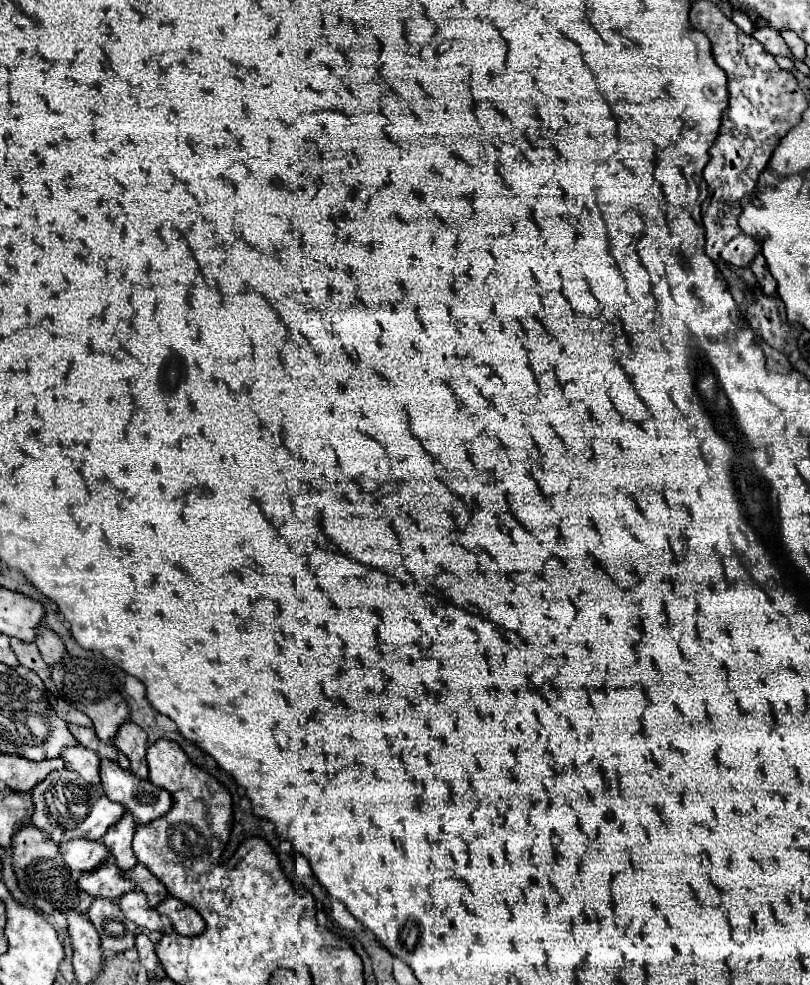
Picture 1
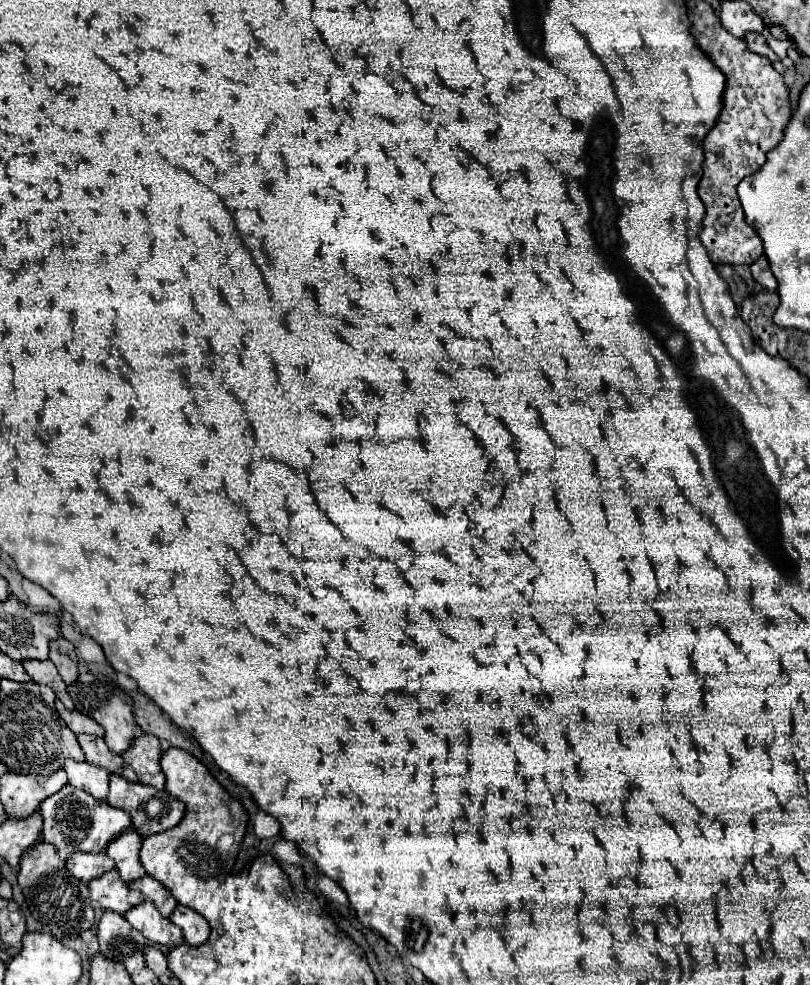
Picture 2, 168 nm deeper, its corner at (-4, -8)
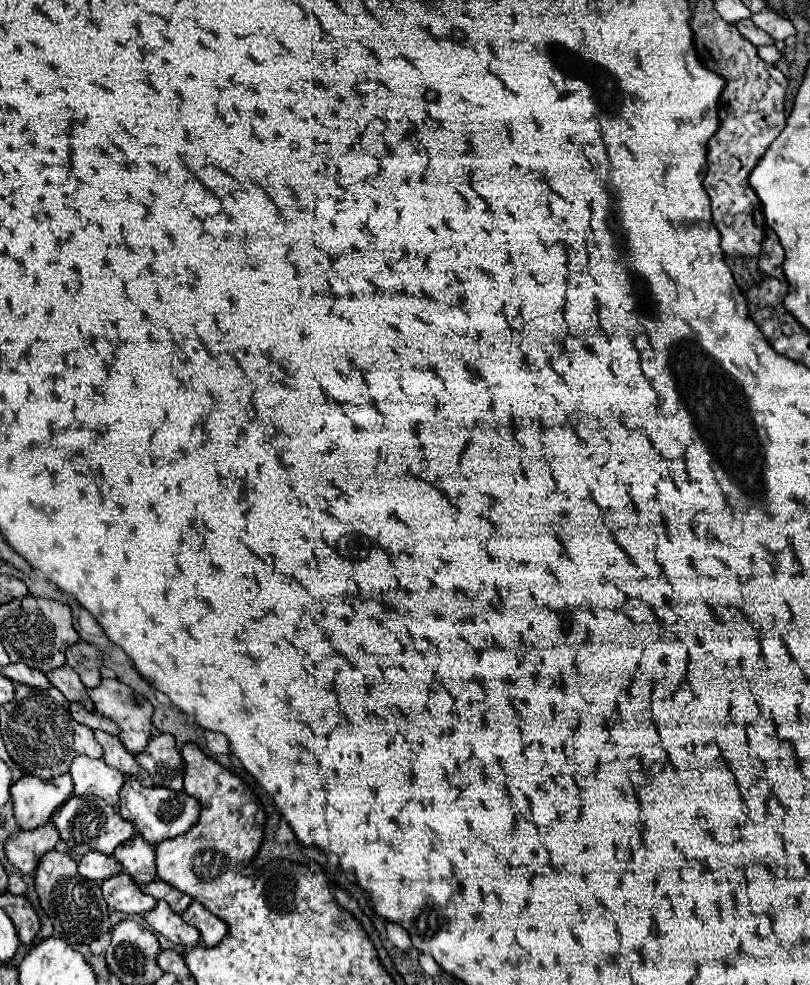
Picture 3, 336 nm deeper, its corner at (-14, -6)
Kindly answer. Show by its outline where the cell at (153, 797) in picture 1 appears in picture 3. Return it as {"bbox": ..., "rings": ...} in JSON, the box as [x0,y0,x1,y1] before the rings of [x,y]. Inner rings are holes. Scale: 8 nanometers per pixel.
{"bbox":[118,776,200,846],"rings":[[[128,776],[124,780],[124,786],[120,790],[118,810],[120,816],[130,820],[134,828],[142,834],[142,838],[154,846],[162,840],[170,840],[174,836],[188,832],[188,828],[192,828],[200,816],[200,804],[196,798],[188,796],[186,792],[174,792],[170,788],[160,788],[160,786],[146,788],[134,776]]]}

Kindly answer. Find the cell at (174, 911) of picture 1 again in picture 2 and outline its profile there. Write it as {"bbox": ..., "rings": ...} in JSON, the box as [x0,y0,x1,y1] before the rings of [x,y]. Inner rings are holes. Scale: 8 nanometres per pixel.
{"bbox":[170,904,210,946],"rings":[[[178,904],[176,910],[172,912],[170,920],[172,920],[176,926],[182,928],[184,940],[186,940],[190,946],[200,946],[200,944],[204,944],[204,942],[208,940],[208,936],[210,936],[210,926],[208,926],[208,922],[206,922],[198,912],[194,912],[194,910],[188,908],[188,906]]]}

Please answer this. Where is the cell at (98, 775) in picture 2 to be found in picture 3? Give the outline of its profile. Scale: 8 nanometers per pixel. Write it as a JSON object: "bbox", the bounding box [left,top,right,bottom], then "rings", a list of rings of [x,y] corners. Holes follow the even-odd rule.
{"bbox":[70,756,124,806],"rings":[[[88,756],[74,758],[70,766],[76,796],[100,796],[110,806],[118,804],[118,790],[124,782],[124,774],[110,768],[102,760],[92,760]]]}

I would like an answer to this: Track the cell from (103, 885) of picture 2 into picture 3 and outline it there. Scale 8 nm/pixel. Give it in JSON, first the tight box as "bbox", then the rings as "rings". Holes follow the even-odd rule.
{"bbox":[100,872,156,914],"rings":[[[126,872],[108,878],[100,888],[108,906],[124,914],[142,914],[156,906],[156,900],[150,894],[144,894]]]}

